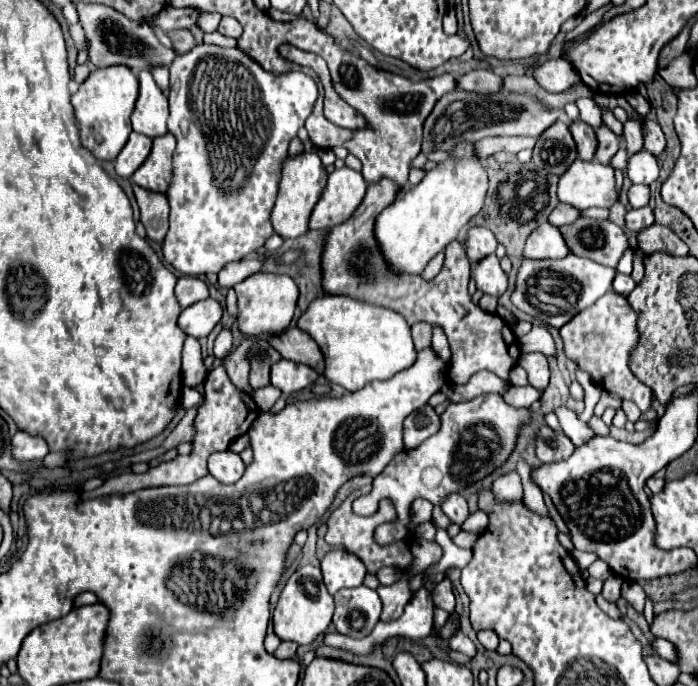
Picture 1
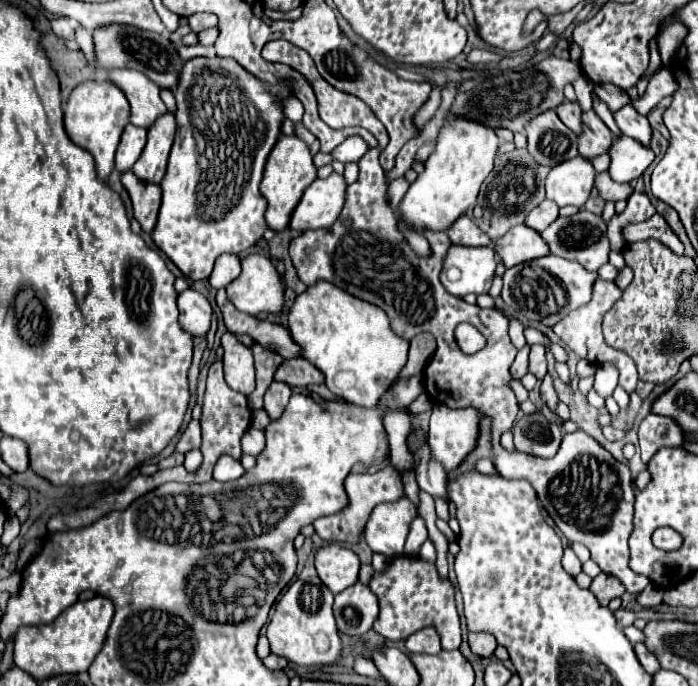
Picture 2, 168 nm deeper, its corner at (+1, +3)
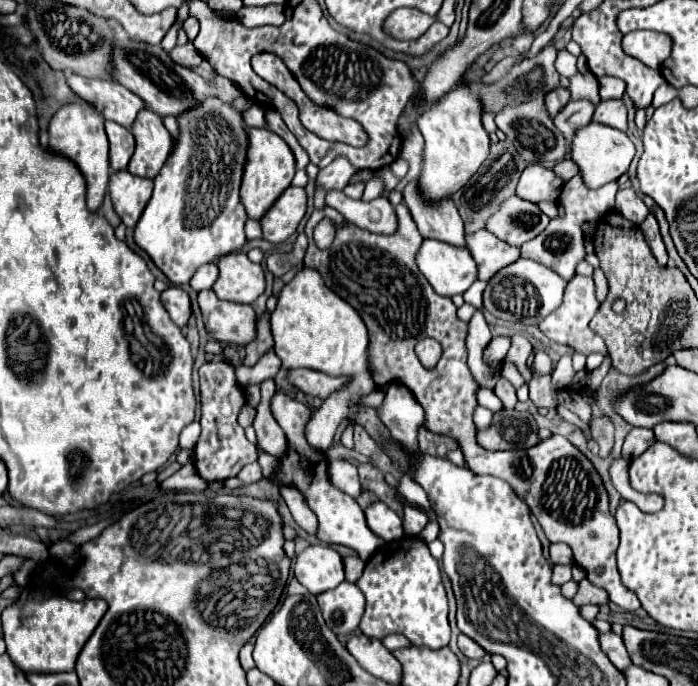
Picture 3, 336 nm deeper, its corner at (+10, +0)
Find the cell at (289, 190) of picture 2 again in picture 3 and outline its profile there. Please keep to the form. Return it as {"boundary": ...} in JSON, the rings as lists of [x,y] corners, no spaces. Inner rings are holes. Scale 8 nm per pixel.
{"boundary":[[[248,128],[250,134],[250,148],[244,166],[242,178],[242,204],[252,220],[262,220],[262,216],[274,206],[274,200],[292,184],[296,174],[296,158],[290,146],[272,130],[266,128]]]}

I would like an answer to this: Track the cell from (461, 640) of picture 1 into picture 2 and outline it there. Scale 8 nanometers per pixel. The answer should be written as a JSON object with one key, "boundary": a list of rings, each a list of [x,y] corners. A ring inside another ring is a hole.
{"boundary":[[[399,555],[389,559],[385,571],[375,573],[369,581],[371,591],[379,599],[379,617],[373,629],[389,641],[401,641],[413,635],[419,629],[435,627],[441,639],[441,647],[445,651],[459,649],[461,645],[461,629],[459,629],[459,613],[453,599],[453,585],[449,579],[441,579],[435,563],[429,563],[421,557]]]}

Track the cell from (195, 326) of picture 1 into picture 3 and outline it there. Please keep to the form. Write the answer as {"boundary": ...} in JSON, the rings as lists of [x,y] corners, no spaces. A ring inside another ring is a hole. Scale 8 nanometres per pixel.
{"boundary":[[[170,286],[168,290],[162,292],[162,304],[168,310],[172,322],[180,328],[188,326],[188,320],[192,316],[192,304],[190,304],[190,296],[180,288],[180,286]]]}

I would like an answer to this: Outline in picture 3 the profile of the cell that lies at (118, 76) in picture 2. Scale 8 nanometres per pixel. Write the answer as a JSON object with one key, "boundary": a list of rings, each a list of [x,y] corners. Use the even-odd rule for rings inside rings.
{"boundary":[[[68,72],[66,80],[70,88],[84,100],[90,100],[106,120],[114,120],[124,128],[132,128],[138,112],[146,106],[140,96],[114,80],[86,78],[74,72]]]}

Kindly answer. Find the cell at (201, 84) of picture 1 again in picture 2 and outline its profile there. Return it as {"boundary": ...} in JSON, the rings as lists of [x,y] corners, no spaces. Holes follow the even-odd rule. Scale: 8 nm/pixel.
{"boundary":[[[197,57],[183,65],[179,79],[177,99],[177,133],[171,149],[167,173],[161,181],[163,201],[159,209],[157,225],[151,233],[155,245],[191,279],[207,279],[213,271],[213,263],[221,253],[241,253],[253,247],[267,229],[265,209],[267,201],[259,193],[265,161],[281,133],[281,121],[285,119],[281,99],[291,95],[287,81],[267,85],[257,77],[251,77],[235,61],[219,57]]]}

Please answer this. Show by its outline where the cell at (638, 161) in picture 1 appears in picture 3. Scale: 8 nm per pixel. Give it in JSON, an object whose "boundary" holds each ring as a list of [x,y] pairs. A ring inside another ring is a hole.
{"boundary":[[[590,122],[588,126],[580,128],[572,140],[572,160],[580,166],[580,174],[584,176],[584,184],[588,188],[600,188],[608,182],[618,180],[622,174],[628,172],[634,154],[636,148],[624,132],[596,122]]]}

